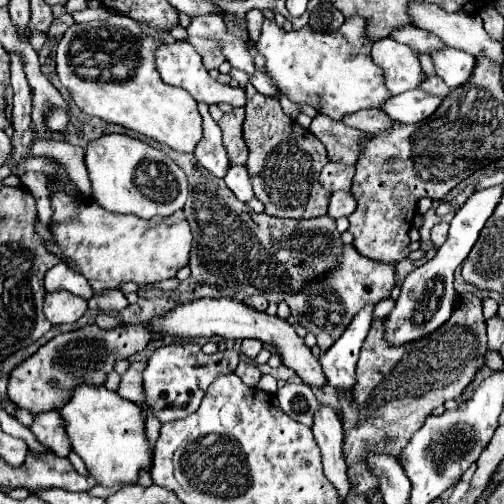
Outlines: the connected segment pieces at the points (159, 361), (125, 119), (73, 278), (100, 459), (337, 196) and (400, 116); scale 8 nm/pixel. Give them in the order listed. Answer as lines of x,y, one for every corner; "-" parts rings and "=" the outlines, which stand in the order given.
170,344
158,348
144,370
144,390
146,400
152,406
152,412
158,416
160,422
186,418
188,414
196,412
208,386
222,374
230,374
238,366
238,352
234,350
218,350
216,354
204,354
198,344
=
120,14
110,16
108,20
94,20
86,24
72,24
64,38
58,44
56,54
56,72
60,76
62,86
68,88
72,94
72,100
76,106
90,114
98,116
110,124
120,124
124,128
130,128
138,134
144,134
152,140
168,144
172,150
178,152
194,152
198,142
202,140
202,116
198,114
196,100
176,86
164,84
156,70
156,48
164,40
160,36
152,36
140,30
138,22
128,20
=
64,262
56,264
54,268
50,268
50,270
46,272
44,288
46,288
46,292
68,290
68,292
72,292
72,294
76,294
76,296
84,296
86,300
94,296
94,292
92,292
92,288
88,286
88,282
86,282
80,274
72,272
=
80,386
60,414
66,424
66,432
72,440
72,450
84,460
88,472
102,486
132,486
138,482
140,472
148,472
152,466
152,446
146,438
146,418
130,400
120,398
116,392
108,392
104,386
=
338,190
338,192
332,194
330,206
328,206
328,216
332,216
332,218
350,216
354,210
356,210
356,200
354,200
352,192
=
408,90
404,94
392,96
388,104
384,104
384,112
402,124
416,124
420,120
426,120
436,112
436,108
442,104
444,98
432,96
424,90

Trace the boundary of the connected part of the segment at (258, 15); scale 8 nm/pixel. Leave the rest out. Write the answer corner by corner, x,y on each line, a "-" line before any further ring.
253,9
247,13
246,19
250,39
256,42
260,37
260,28
264,21
264,15
262,11

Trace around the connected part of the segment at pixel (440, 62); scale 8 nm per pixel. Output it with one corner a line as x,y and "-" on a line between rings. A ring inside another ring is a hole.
444,48
444,52
438,52
432,56
436,74
448,84
448,88
458,88
466,84
472,76
472,70
476,66
476,58
468,56
466,52
460,52
456,48

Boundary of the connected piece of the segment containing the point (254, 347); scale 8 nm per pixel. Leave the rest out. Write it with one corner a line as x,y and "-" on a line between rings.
242,340
242,348
240,348
242,356
254,360
260,350
262,350
262,342
260,340

